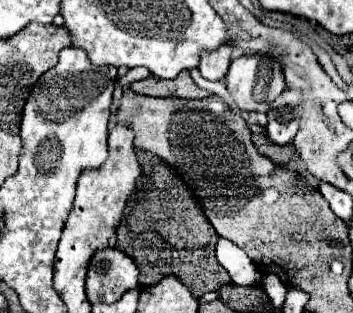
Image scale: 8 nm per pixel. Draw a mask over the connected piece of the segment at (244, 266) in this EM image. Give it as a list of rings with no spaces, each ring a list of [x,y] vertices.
[[[219,238],[217,260],[229,272],[233,284],[239,286],[261,284],[261,272],[255,268],[253,260],[237,244],[231,244],[231,240]]]

